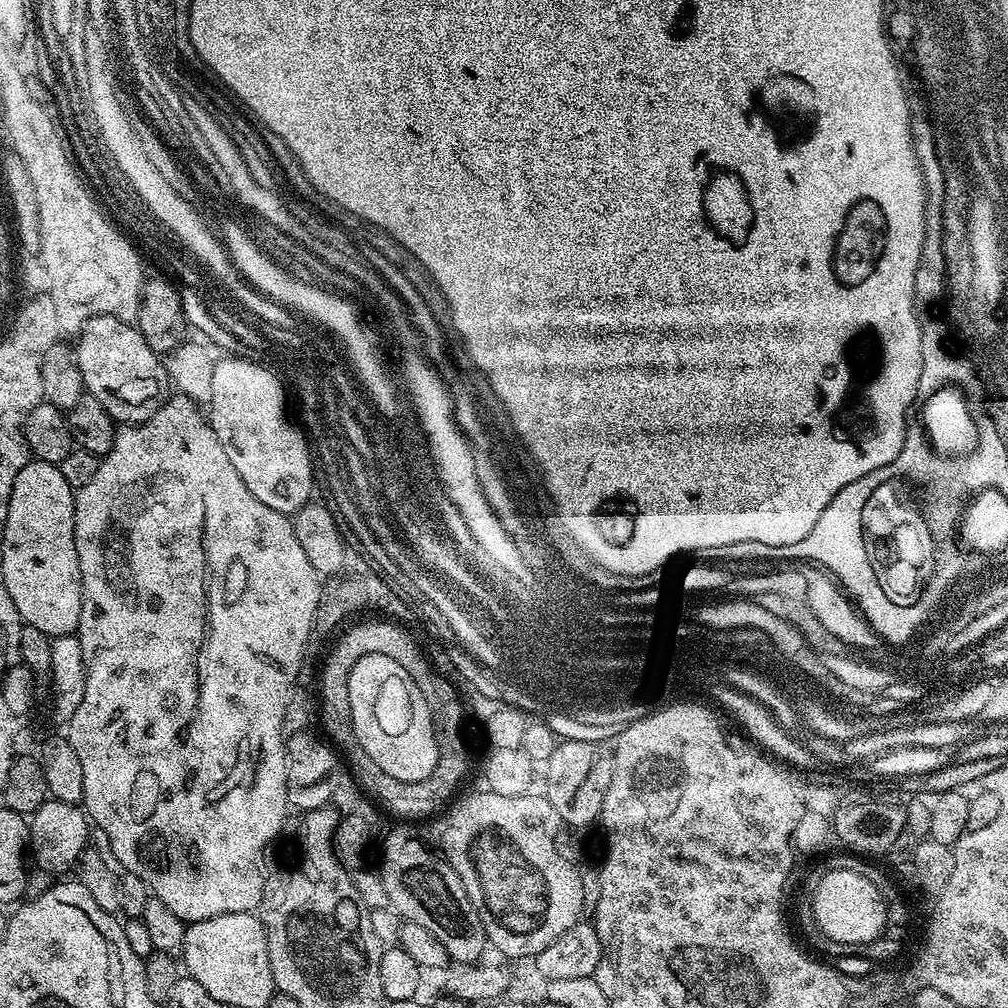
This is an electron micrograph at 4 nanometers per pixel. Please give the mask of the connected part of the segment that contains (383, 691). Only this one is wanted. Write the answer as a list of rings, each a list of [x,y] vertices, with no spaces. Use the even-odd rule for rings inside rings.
[[[370,653],[354,663],[349,674],[349,708],[352,732],[356,736],[356,741],[362,746],[362,750],[366,750],[366,754],[370,754],[376,767],[381,768],[390,778],[396,778],[407,784],[430,778],[434,766],[438,766],[440,757],[438,733],[432,725],[430,711],[421,691],[406,670],[394,662],[393,658]]]

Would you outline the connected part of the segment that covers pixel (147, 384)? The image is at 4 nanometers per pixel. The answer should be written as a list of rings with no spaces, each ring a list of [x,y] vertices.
[[[96,316],[80,329],[78,339],[80,341],[75,341],[74,347],[78,358],[78,368],[82,370],[84,391],[91,399],[99,402],[110,413],[113,420],[124,426],[144,424],[169,399],[170,381],[161,353],[145,347],[141,335],[130,328],[128,321],[119,320],[116,316]]]

